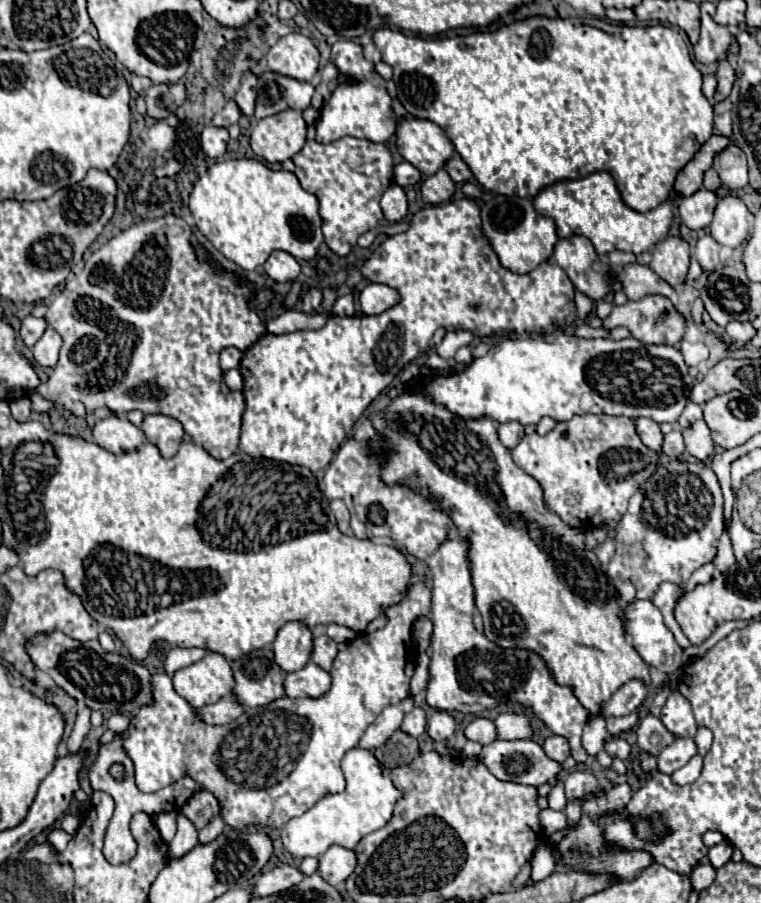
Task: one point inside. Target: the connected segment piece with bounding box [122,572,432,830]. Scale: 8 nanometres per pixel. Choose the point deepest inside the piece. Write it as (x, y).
(271, 764)

